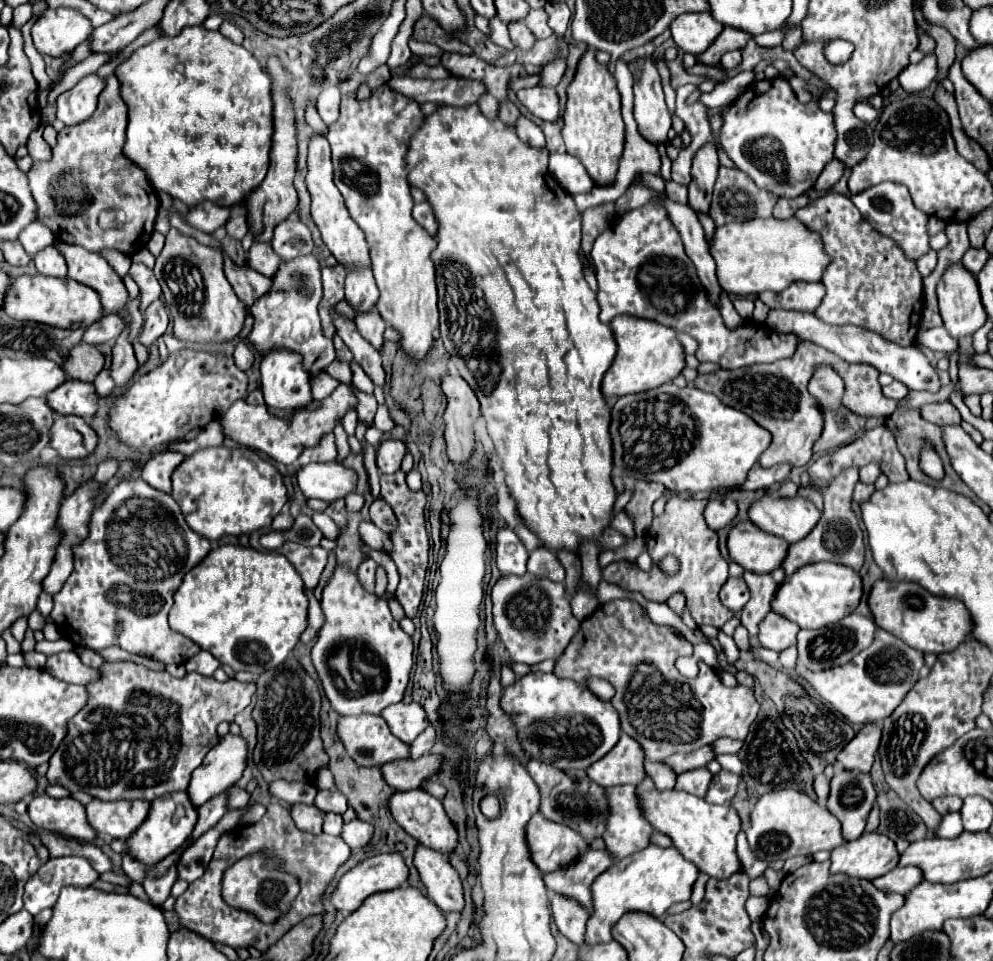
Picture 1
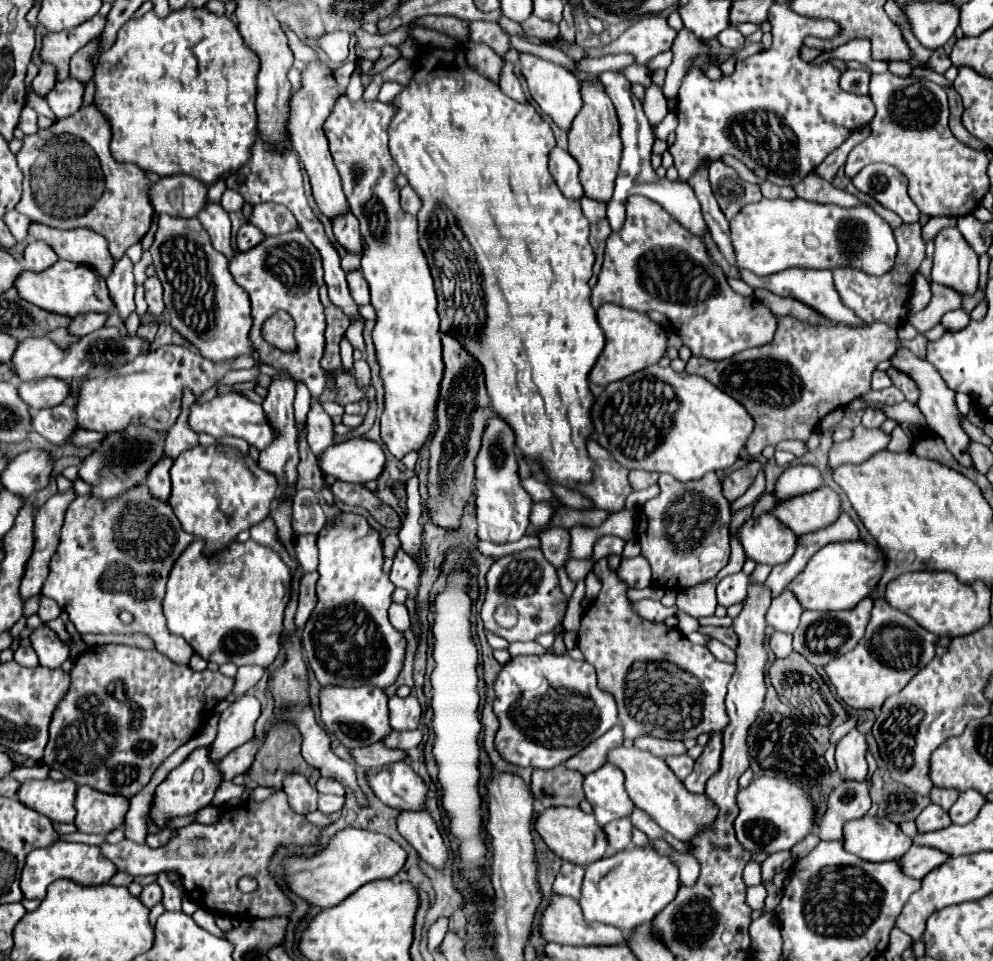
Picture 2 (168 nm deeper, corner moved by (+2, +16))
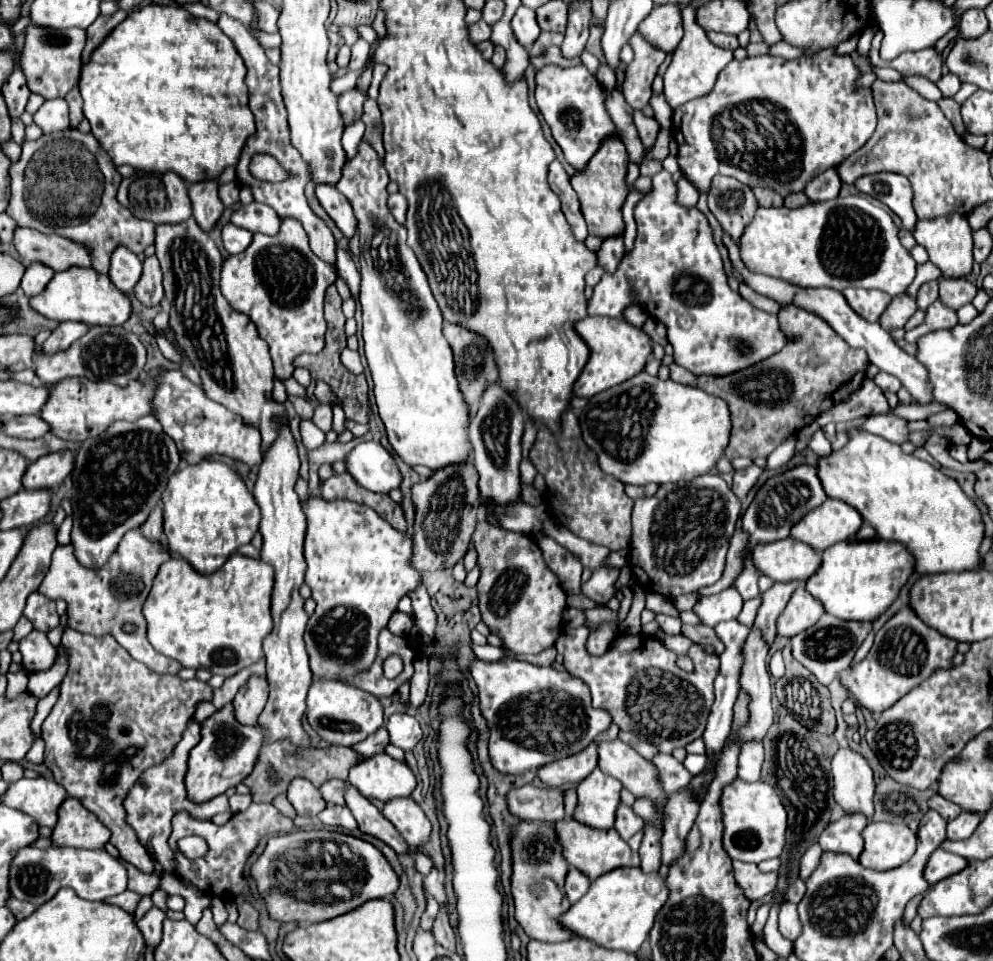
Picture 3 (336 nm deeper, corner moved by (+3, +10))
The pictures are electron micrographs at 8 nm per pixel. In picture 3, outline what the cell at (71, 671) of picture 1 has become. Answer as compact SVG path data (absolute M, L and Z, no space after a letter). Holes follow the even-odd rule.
M32 630L26 638L20 640L20 652L22 652L22 666L28 672L48 670L56 660L56 648L50 644L48 636L44 632Z

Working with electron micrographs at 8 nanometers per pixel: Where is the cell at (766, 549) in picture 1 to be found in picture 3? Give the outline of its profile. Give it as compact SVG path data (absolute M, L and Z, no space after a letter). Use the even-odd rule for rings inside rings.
M784 538L768 544L756 544L752 550L752 562L756 570L774 582L790 582L810 578L820 566L820 556L808 544Z

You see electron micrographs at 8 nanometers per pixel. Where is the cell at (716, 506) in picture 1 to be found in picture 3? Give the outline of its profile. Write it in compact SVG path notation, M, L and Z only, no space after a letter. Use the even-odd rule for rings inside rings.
M750 466L746 470L738 470L734 474L734 484L732 484L732 492L736 494L736 498L744 500L746 494L754 488L754 484L758 482L758 476L762 474L762 468L758 466Z

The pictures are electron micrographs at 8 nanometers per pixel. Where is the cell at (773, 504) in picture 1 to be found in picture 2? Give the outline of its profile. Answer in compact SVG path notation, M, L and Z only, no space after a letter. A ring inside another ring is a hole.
M823 486L805 496L781 502L773 514L797 536L801 536L833 524L839 518L839 512L843 512L839 494L829 486Z

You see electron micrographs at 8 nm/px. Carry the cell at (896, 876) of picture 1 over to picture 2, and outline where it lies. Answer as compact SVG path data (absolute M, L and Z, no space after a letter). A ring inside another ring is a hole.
M913 846L899 862L907 876L921 880L931 870L935 870L935 866L941 866L947 860L949 860L949 856L945 852L939 852L939 850L927 848L927 846Z

